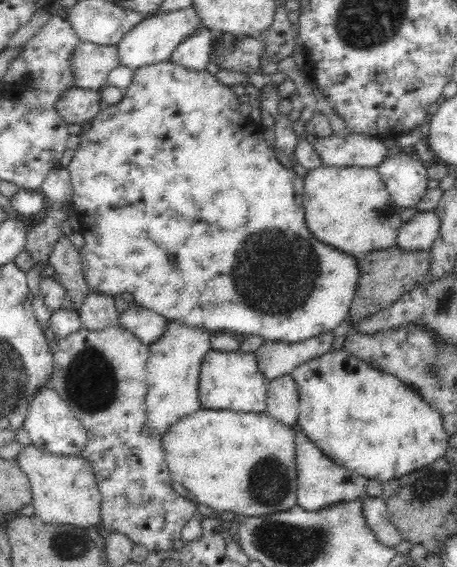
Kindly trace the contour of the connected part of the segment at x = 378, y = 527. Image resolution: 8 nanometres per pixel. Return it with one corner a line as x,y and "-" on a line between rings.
364,495
361,500
361,514
376,539
384,546
394,548
403,537
389,520
387,505
380,497

